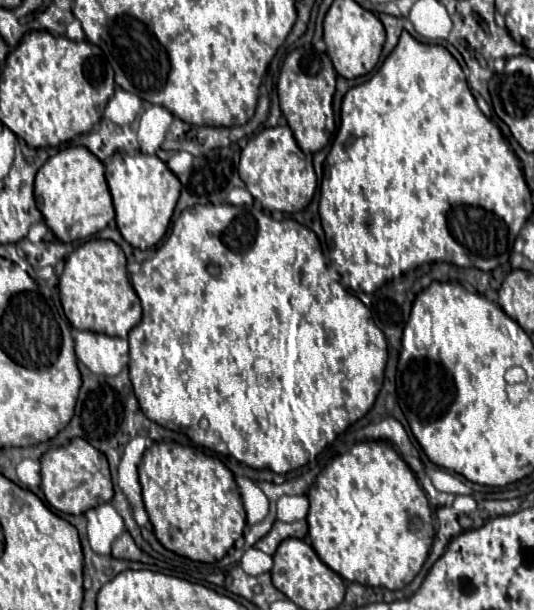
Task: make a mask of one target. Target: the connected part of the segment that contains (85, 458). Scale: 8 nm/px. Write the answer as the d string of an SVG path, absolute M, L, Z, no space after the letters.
M75 438L69 442L69 446L47 450L41 458L41 478L41 488L47 502L65 514L85 514L85 510L91 510L93 506L113 498L113 482L107 458L83 438Z

